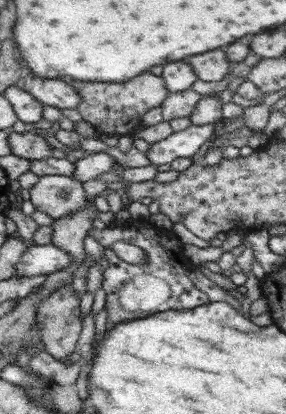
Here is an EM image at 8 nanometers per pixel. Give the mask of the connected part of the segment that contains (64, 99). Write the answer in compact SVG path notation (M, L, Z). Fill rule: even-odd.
M27 75L25 87L38 101L58 109L76 109L82 98L79 92L64 79L36 77Z

